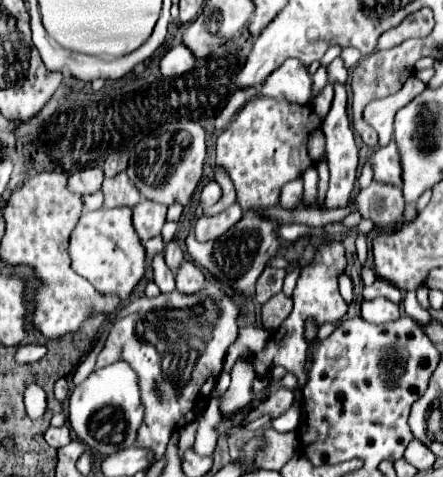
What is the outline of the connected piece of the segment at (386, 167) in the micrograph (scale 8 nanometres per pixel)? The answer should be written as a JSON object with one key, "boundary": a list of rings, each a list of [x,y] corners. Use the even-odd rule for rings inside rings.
{"boundary":[[[391,141],[387,147],[379,147],[377,151],[373,151],[369,161],[375,171],[375,181],[401,187],[403,171],[401,171],[401,159],[395,141]]]}

